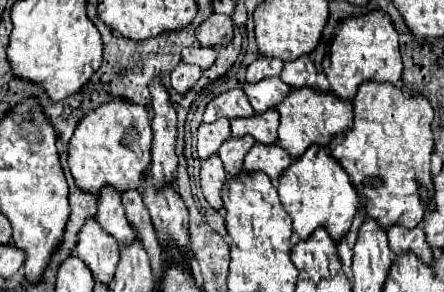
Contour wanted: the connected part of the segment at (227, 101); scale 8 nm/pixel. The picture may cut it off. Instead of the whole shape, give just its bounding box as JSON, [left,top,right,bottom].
[203,89,253,123]

